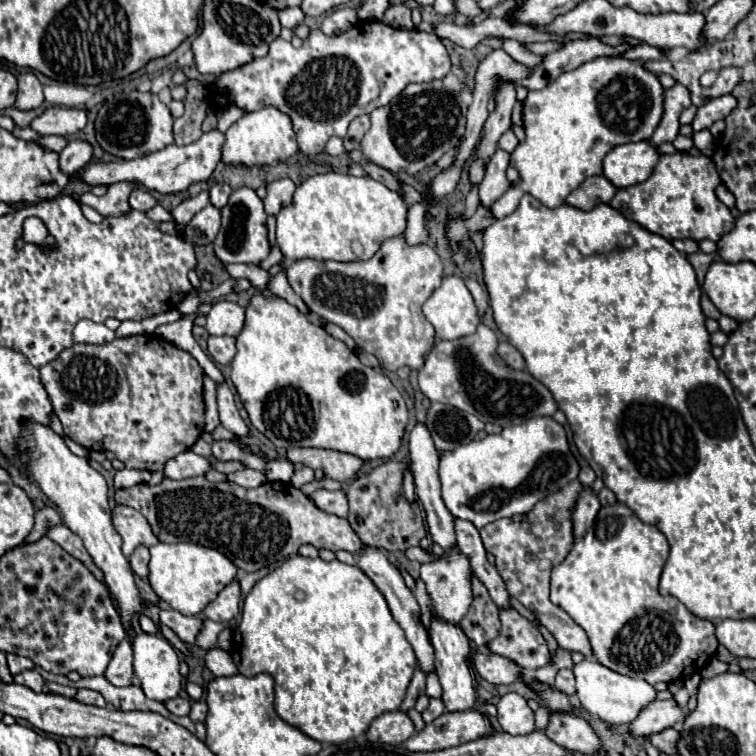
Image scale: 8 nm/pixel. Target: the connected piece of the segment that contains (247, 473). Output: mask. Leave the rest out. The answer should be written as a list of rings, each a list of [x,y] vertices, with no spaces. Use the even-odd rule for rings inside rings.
[[[244,468],[244,470],[238,470],[238,472],[228,474],[228,480],[234,482],[234,484],[238,484],[238,486],[244,486],[244,488],[258,488],[260,484],[266,482],[266,476],[260,470]]]

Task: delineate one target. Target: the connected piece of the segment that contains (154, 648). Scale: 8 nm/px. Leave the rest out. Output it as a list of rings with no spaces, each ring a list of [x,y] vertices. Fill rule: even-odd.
[[[138,632],[132,640],[134,672],[142,680],[148,698],[166,702],[176,698],[182,688],[178,656],[166,638]]]

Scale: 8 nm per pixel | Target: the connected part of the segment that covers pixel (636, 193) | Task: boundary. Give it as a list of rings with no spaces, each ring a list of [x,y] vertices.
[[[688,152],[664,154],[654,168],[654,174],[640,184],[620,188],[610,206],[622,212],[628,220],[638,222],[646,230],[666,238],[692,238],[700,240],[714,240],[718,242],[720,236],[732,232],[734,216],[726,204],[722,204],[716,196],[716,186],[722,184],[716,166],[712,164],[710,156],[690,156]]]

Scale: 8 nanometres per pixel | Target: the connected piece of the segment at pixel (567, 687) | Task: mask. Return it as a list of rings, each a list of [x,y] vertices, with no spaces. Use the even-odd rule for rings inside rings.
[[[560,670],[556,674],[556,682],[554,682],[554,688],[568,694],[570,698],[574,698],[574,674],[570,670]]]

